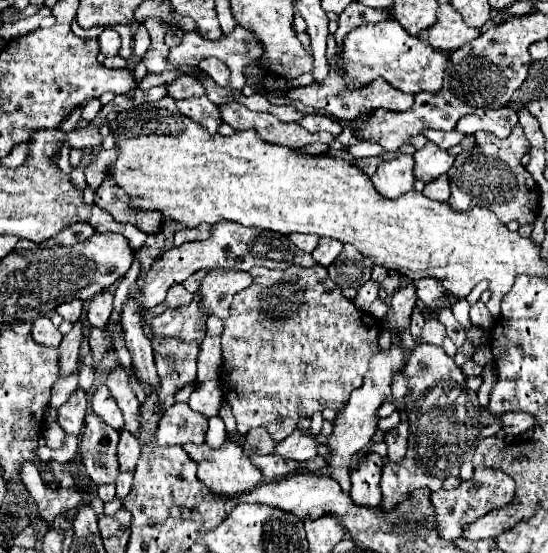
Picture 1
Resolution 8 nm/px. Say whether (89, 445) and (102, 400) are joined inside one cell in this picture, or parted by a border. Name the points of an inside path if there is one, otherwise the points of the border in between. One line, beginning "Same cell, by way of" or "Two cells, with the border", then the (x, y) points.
Two cells, with the border (89, 410), (93, 411), (94, 414), (97, 414), (98, 418), (102, 419), (108, 426), (111, 426), (112, 428), (114, 428), (114, 430), (119, 431)

